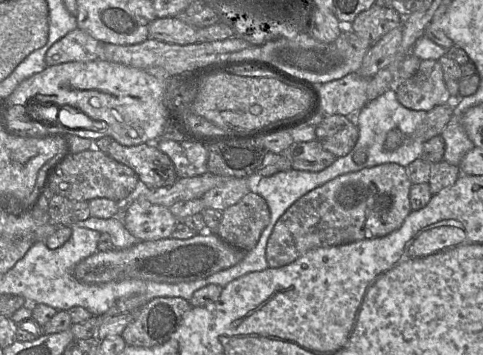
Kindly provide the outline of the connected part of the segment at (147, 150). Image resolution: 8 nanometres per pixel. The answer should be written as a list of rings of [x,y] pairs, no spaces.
[[[110,136],[98,138],[94,142],[103,153],[133,169],[142,187],[169,187],[178,179],[173,162],[154,142],[124,146]]]

